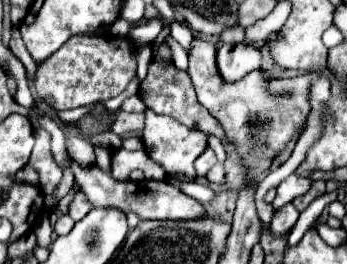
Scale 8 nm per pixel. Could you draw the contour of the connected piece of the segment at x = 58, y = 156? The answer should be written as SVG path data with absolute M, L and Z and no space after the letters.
M36 108L36 118L30 116L30 122L32 122L34 128L42 128L52 136L52 156L54 156L56 164L60 164L60 168L68 166L72 170L76 186L80 188L80 192L84 192L84 196L88 196L92 206L114 206L114 208L120 208L124 212L136 212L144 220L192 220L192 218L202 218L206 214L206 210L202 208L202 204L198 200L194 200L190 196L184 196L180 190L176 190L168 182L156 182L156 180L116 182L98 164L86 166L86 168L76 164L72 158L68 158L68 150L62 144L60 124L52 116L42 112L40 108Z

